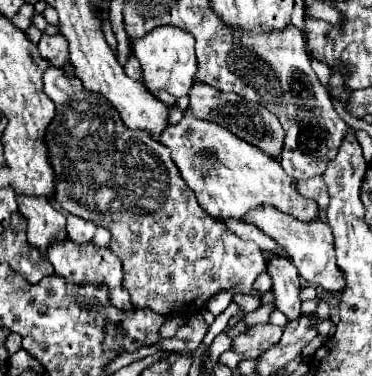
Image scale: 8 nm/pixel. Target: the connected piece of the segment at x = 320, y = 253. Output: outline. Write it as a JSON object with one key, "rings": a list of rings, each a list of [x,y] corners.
{"rings":[[[257,208],[253,212],[249,212],[245,218],[245,222],[255,224],[257,228],[261,228],[265,234],[269,234],[271,238],[275,238],[285,252],[289,254],[289,260],[297,266],[299,274],[309,282],[309,284],[317,284],[317,288],[337,294],[343,292],[345,288],[345,276],[341,272],[341,268],[335,262],[335,244],[333,244],[333,232],[331,228],[321,222],[301,222],[289,214],[279,212],[277,208]]]}

